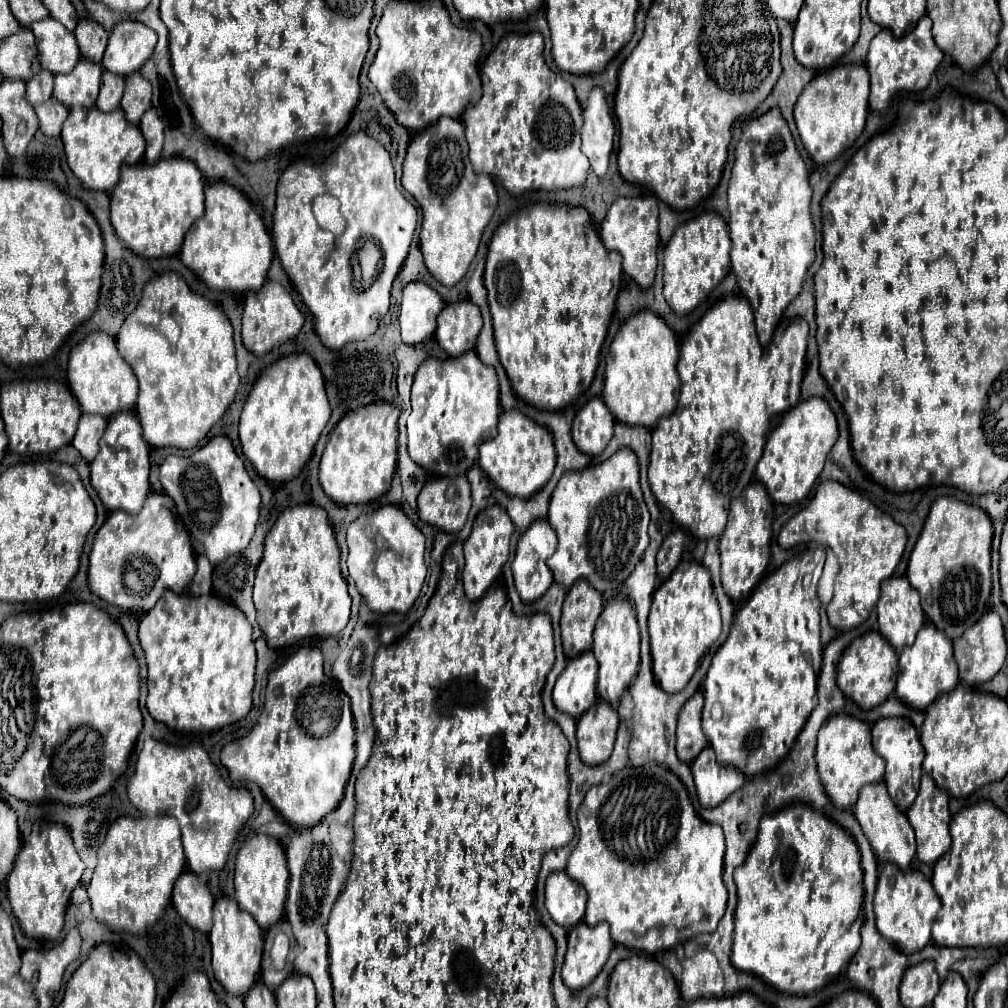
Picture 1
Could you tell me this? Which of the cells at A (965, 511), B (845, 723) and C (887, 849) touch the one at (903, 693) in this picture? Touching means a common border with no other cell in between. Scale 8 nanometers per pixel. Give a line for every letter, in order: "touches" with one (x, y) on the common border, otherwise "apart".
A: touches (940, 629)
B: apart
C: apart

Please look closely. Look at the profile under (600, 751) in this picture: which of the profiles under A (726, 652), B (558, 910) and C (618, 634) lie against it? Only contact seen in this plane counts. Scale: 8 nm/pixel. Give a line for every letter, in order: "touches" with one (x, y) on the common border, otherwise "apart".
A: apart
B: apart
C: touches (607, 701)

